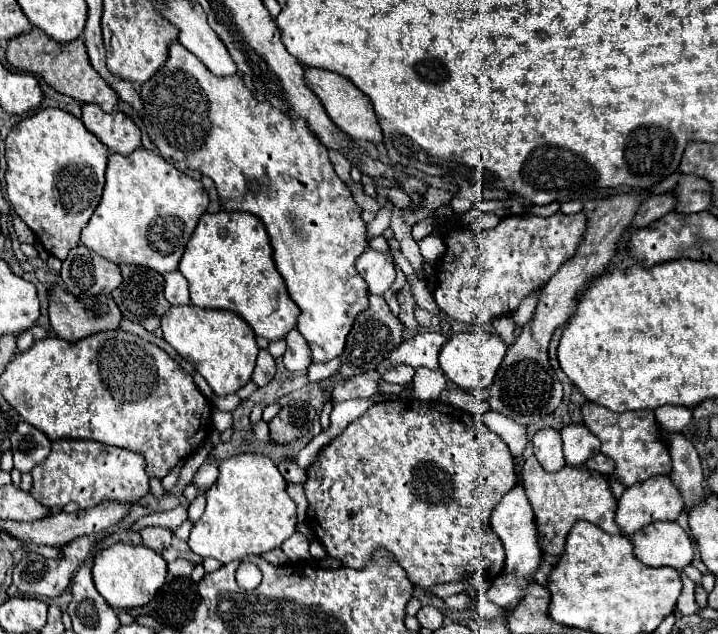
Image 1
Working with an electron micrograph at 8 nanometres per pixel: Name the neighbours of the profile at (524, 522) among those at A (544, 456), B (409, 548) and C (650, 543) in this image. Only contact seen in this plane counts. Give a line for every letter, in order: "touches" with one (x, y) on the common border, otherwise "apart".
A: apart
B: touches (495, 532)
C: apart

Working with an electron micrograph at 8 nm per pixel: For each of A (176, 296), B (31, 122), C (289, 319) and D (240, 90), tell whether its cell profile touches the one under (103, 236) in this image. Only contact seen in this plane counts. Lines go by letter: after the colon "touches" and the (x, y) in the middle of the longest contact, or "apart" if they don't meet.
A: touches (170, 271)
B: touches (100, 199)
C: touches (188, 240)
D: touches (167, 159)

